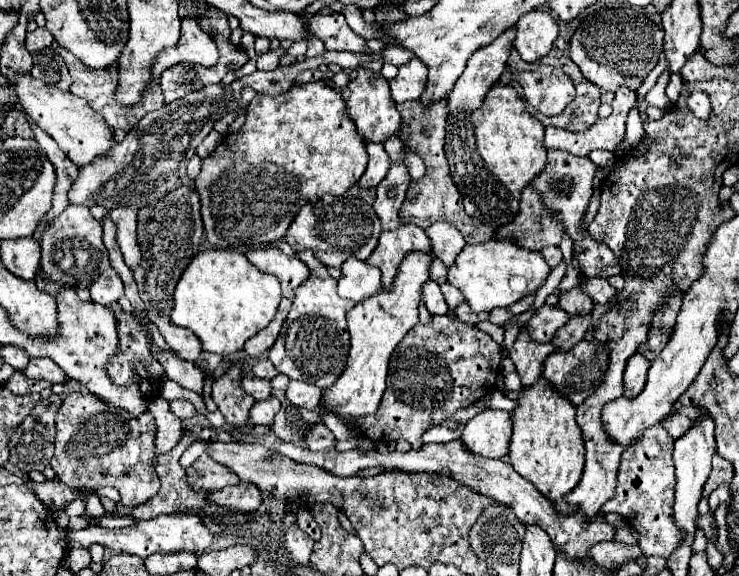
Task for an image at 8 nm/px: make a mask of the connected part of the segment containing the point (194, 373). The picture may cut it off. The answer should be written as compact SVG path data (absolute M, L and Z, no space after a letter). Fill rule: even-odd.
M149 340L149 344L151 344L151 354L155 354L169 380L175 380L187 390L203 392L203 374L195 364L187 362L173 350L161 350L153 340Z

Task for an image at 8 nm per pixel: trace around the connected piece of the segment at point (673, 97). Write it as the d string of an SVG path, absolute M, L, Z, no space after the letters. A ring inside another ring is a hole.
M671 74L669 84L667 84L667 90L665 90L671 102L677 102L677 100L679 100L681 88L683 88L683 76L681 76L681 74Z

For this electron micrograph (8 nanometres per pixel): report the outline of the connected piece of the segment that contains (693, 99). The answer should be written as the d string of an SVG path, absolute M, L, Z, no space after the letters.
M693 90L691 96L689 96L689 108L691 112L695 112L697 118L707 120L713 116L713 110L711 110L711 100L705 92L699 92L699 90Z

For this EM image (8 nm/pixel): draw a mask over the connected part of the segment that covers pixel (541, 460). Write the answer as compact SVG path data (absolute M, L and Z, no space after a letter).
M543 376L535 384L521 390L517 406L513 410L509 464L545 498L549 498L563 514L571 512L571 506L563 502L563 496L577 486L585 462L585 442L575 414L577 408L571 406L571 402L563 398Z

